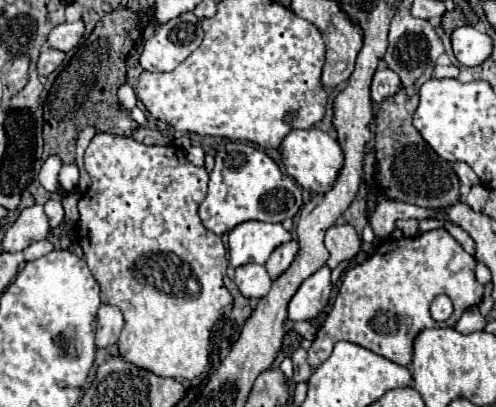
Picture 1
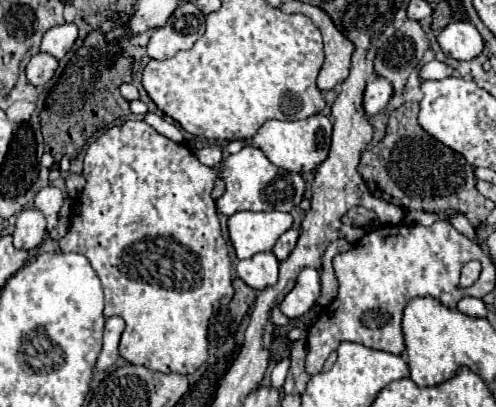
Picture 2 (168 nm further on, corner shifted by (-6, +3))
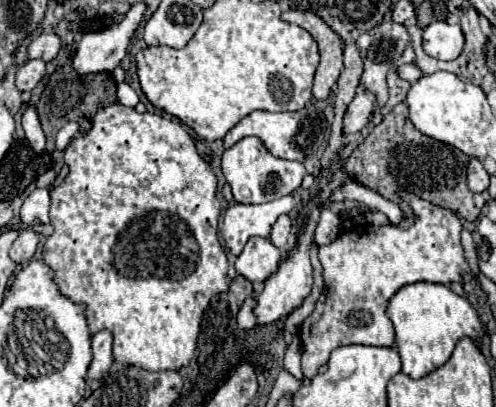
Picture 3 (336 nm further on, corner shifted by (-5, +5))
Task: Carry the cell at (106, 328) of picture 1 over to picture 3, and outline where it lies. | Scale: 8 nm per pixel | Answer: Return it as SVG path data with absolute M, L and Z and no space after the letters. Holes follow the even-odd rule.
M99 331L91 337L91 349L93 349L93 359L87 371L87 379L101 379L111 363L113 363L113 355L111 355L111 333L109 331Z

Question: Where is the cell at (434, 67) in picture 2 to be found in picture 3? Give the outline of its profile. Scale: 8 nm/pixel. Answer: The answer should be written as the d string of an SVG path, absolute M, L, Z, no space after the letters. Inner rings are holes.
M401 65L401 67L397 67L397 75L399 75L401 79L409 81L409 83L415 83L423 73L421 73L421 69L415 67L415 65Z

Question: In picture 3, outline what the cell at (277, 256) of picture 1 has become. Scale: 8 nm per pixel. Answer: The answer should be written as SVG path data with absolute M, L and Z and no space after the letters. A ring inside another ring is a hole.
M283 215L271 229L271 241L277 249L285 251L289 247L289 239L291 239L291 219L289 215Z

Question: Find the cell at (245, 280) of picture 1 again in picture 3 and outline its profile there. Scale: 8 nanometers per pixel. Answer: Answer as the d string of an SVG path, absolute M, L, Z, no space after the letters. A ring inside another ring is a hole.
M251 237L243 253L237 257L235 269L251 283L253 281L261 283L277 271L279 261L281 261L281 253L267 237Z

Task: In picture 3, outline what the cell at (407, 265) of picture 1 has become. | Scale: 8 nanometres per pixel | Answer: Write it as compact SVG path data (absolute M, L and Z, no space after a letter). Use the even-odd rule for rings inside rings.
M399 193L413 209L415 221L409 229L395 225L355 225L339 233L329 245L319 247L319 261L323 265L323 291L317 299L315 311L301 323L301 371L307 379L315 377L319 367L329 361L333 349L361 343L377 347L393 347L395 331L387 319L385 309L397 289L415 281L443 283L469 281L471 269L463 257L461 221L459 217L439 205L431 205L415 193Z

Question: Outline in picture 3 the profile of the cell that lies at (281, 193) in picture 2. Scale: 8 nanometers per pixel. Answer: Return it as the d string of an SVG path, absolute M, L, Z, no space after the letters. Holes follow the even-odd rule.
M243 137L233 147L225 149L221 157L221 171L227 183L231 185L233 197L237 203L267 203L283 195L289 195L301 185L307 173L303 163L299 161L287 161L287 159L273 157L257 137Z

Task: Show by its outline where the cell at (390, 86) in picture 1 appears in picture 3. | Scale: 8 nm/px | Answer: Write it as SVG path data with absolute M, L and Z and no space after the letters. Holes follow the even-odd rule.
M359 89L357 95L355 95L355 99L351 101L351 105L345 111L345 117L343 117L343 133L349 135L349 133L361 131L369 123L369 119L371 119L373 105L375 105L373 93L369 93L365 89Z

